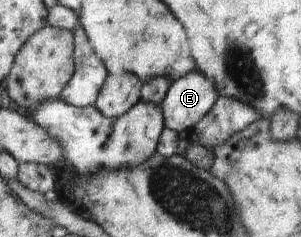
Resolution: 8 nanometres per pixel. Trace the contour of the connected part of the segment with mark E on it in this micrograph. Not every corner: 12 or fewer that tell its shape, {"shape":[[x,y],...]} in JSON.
{"shape":[[193,69],[160,102],[165,127],[185,136],[215,104],[216,86]]}

